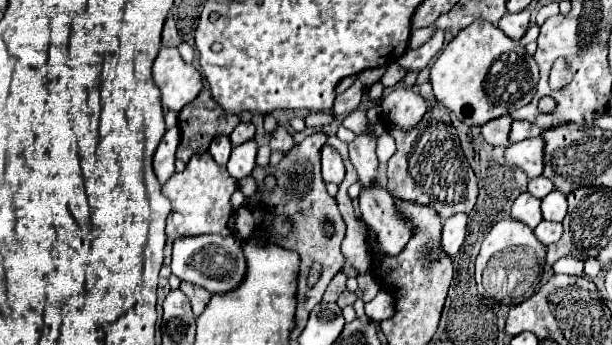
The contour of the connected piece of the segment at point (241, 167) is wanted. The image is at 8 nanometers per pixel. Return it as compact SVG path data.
M253 139L247 141L247 143L243 143L243 145L233 147L229 163L227 163L229 173L235 179L247 177L253 171L253 167L255 167L255 153L257 153L257 143Z

